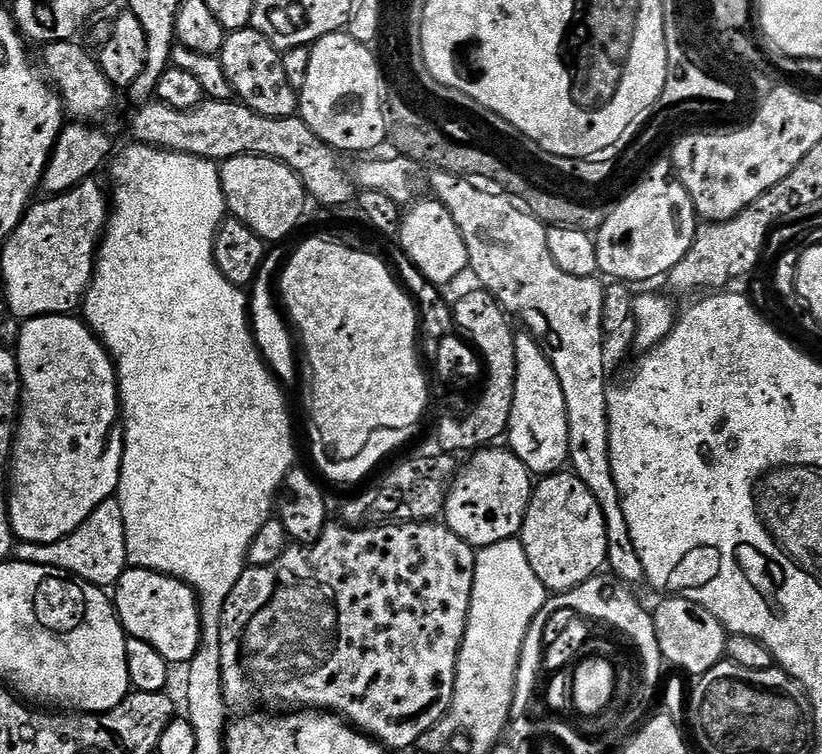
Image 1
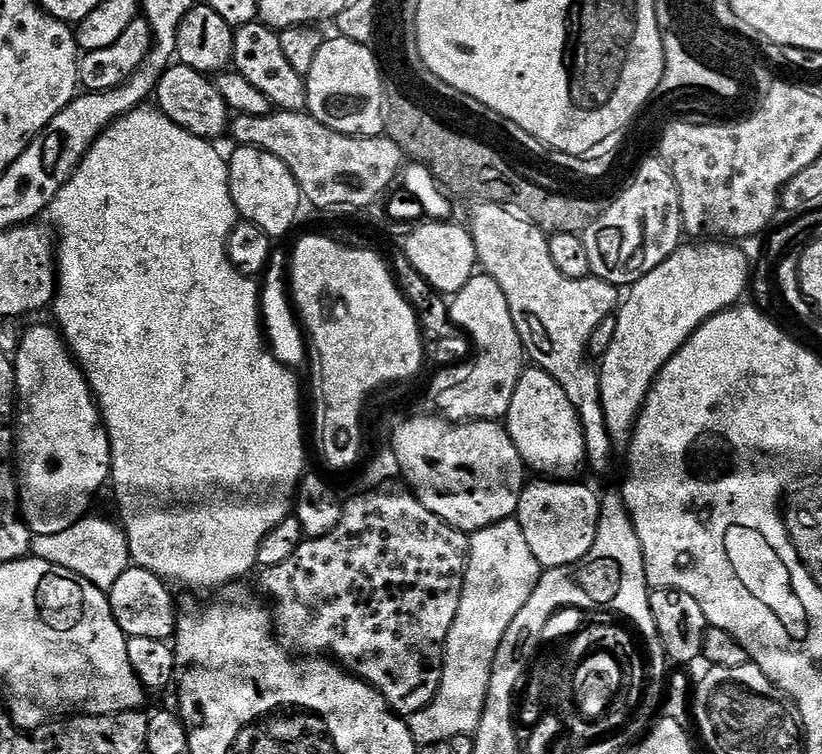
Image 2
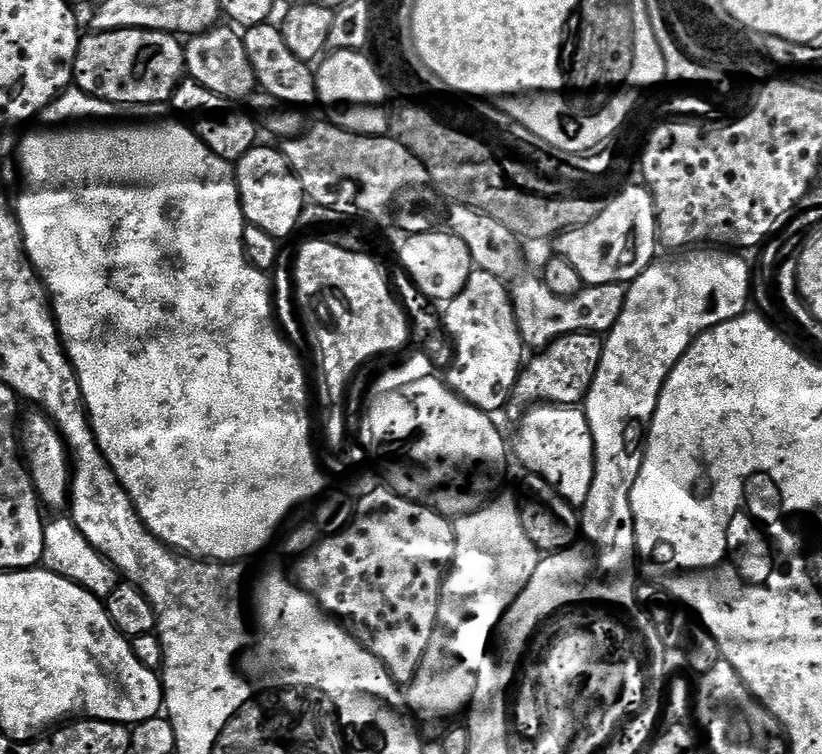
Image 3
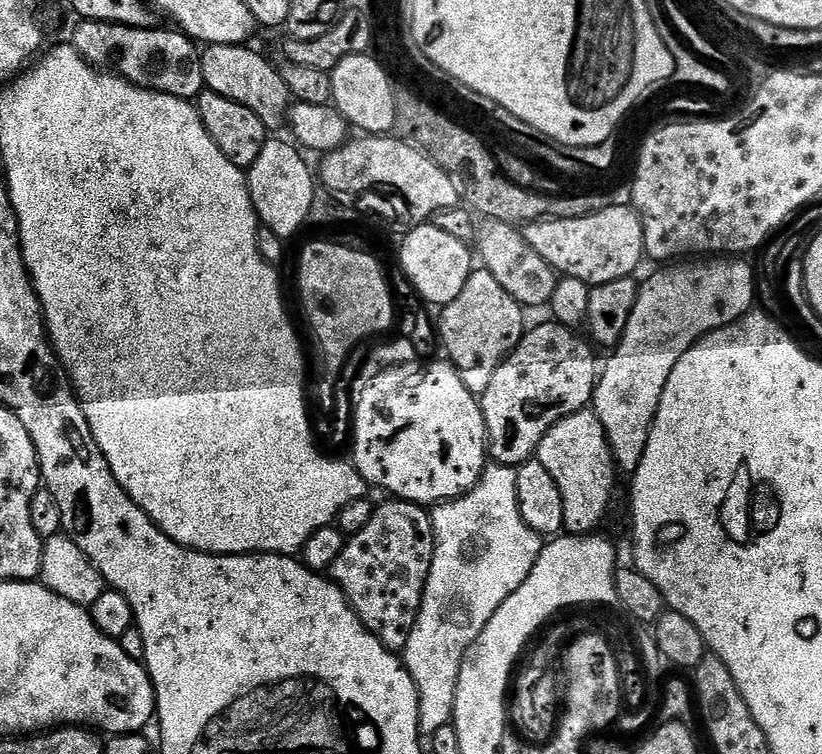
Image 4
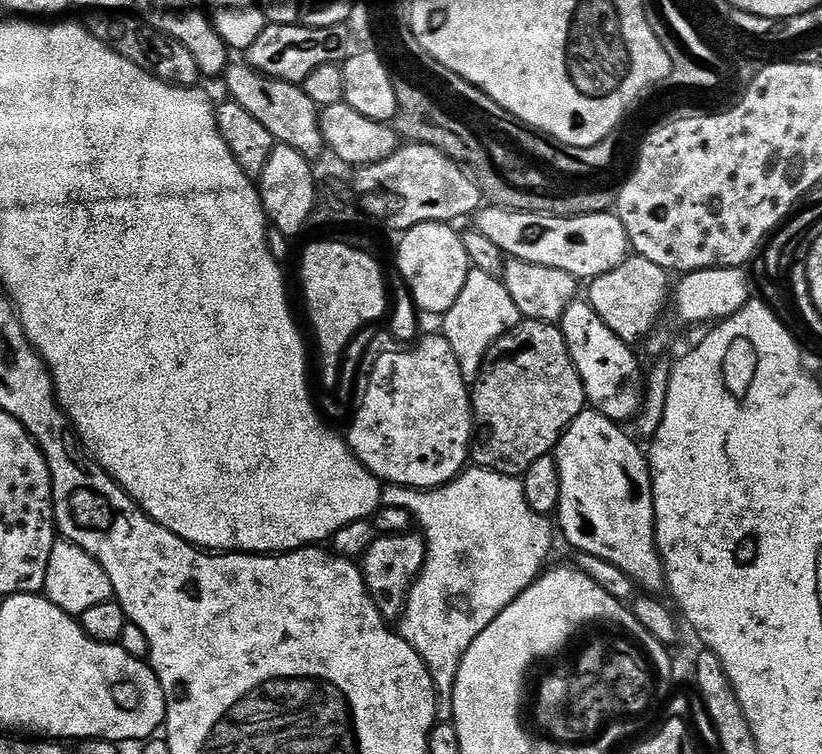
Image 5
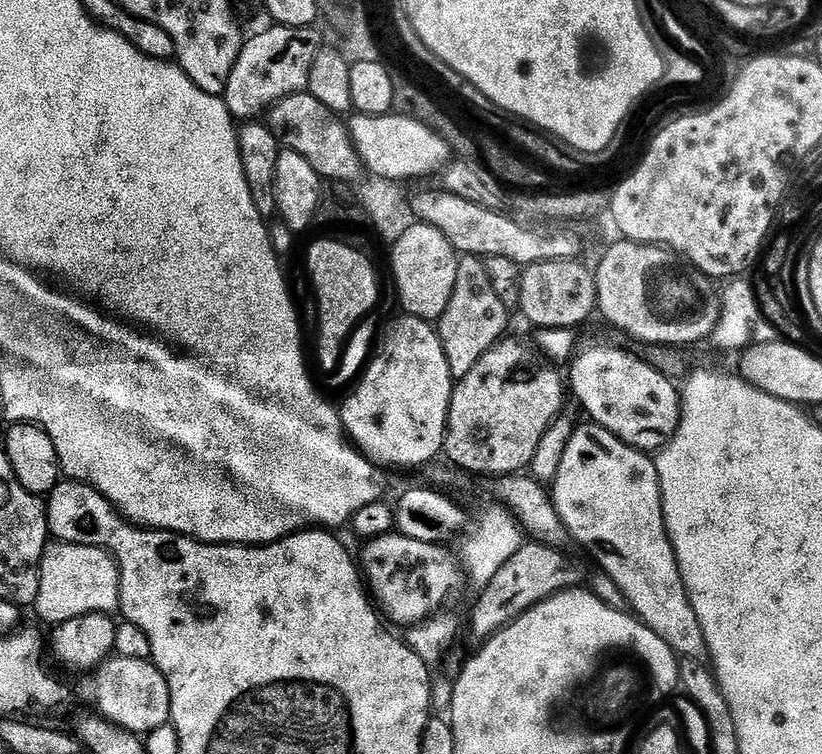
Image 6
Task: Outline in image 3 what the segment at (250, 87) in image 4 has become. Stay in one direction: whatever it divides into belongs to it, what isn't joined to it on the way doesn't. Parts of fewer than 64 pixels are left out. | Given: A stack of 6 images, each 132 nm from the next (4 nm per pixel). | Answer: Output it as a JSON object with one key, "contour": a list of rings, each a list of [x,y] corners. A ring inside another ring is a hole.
{"contour":[[[215,26],[206,32],[193,35],[184,44],[184,67],[187,75],[206,86],[206,90],[214,90],[214,94],[227,100],[244,102],[258,88],[254,66],[250,66],[243,35],[235,27],[222,27]]]}

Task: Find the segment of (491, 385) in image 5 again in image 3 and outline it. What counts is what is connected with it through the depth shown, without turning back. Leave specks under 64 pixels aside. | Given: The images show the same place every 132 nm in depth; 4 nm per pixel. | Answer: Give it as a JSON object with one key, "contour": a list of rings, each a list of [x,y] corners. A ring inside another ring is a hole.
{"contour":[[[571,332],[558,338],[523,365],[512,391],[511,407],[524,410],[533,402],[579,405],[588,395],[603,353],[604,340],[595,332]]]}

